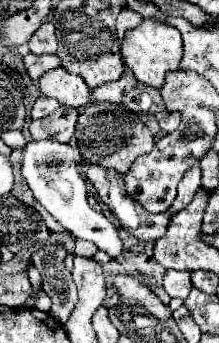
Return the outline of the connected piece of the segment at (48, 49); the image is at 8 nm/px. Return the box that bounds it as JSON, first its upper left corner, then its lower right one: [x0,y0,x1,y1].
[29,22,57,54]

